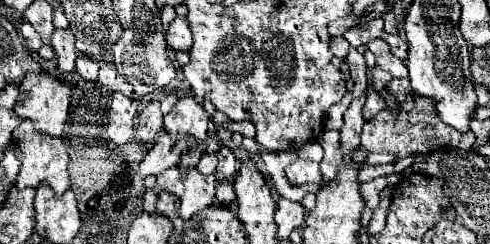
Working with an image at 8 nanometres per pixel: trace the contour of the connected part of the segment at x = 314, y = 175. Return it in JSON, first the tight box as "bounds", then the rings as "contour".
{"bounds":[285,159,323,185],"contour":[[[297,159],[295,163],[285,167],[287,179],[291,185],[303,185],[303,183],[315,183],[321,185],[323,183],[323,175],[319,169],[319,163],[313,161],[305,161],[305,159]]]}

